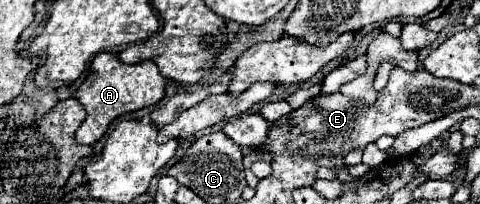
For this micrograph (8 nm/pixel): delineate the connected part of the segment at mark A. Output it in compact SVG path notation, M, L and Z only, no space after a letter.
M99 53L91 61L89 75L85 77L83 85L77 89L75 99L85 107L87 119L77 129L75 141L93 145L99 141L109 125L127 113L133 113L143 107L151 107L159 103L165 97L165 77L159 73L157 65L153 61L141 61L137 65L125 65L111 53Z

